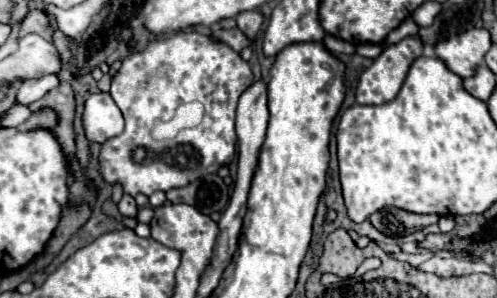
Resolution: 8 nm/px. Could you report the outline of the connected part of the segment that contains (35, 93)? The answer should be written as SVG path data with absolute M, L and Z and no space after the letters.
M50 73L50 75L42 75L42 77L34 79L34 81L24 81L22 87L20 87L20 91L18 91L18 97L16 97L16 99L18 99L22 105L28 105L28 103L44 97L44 93L48 93L50 89L54 89L58 83L60 83L58 77L52 75L52 73Z

